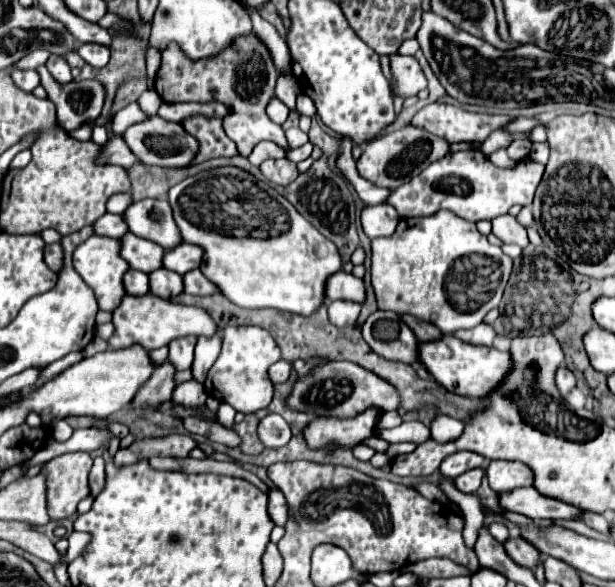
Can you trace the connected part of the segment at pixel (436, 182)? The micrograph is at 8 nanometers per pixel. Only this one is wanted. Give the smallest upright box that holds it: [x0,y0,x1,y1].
[386,150,544,222]

